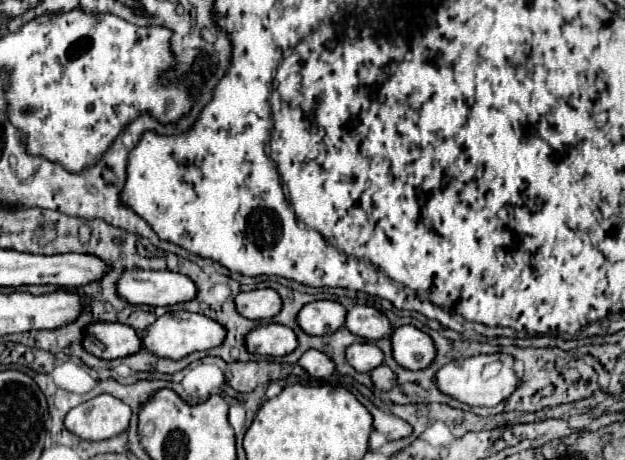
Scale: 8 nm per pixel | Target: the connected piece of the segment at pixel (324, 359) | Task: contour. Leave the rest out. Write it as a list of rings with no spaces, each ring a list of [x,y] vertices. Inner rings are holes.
[[[320,350],[304,352],[298,364],[314,378],[330,378],[332,374],[336,374],[336,364]]]

